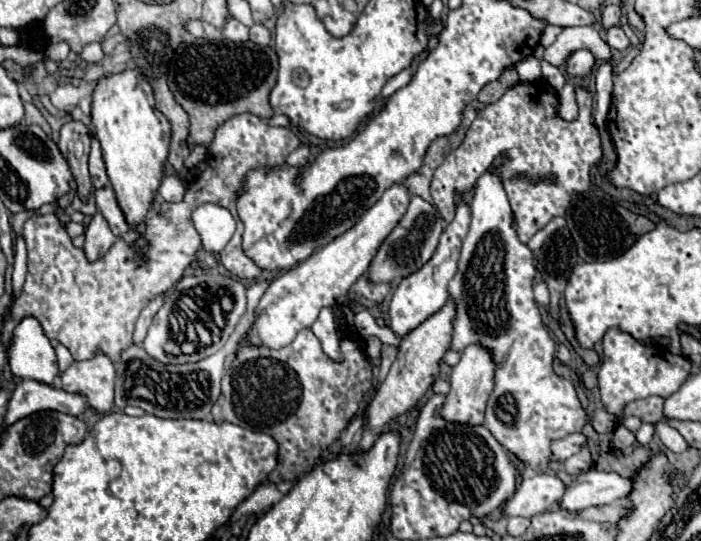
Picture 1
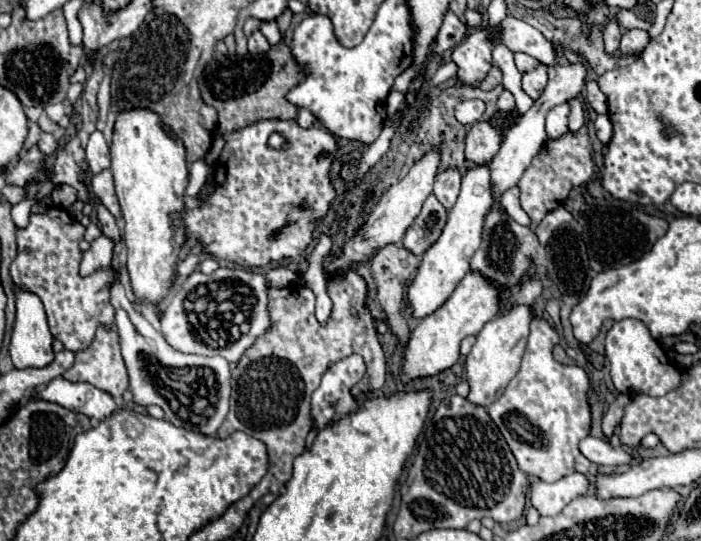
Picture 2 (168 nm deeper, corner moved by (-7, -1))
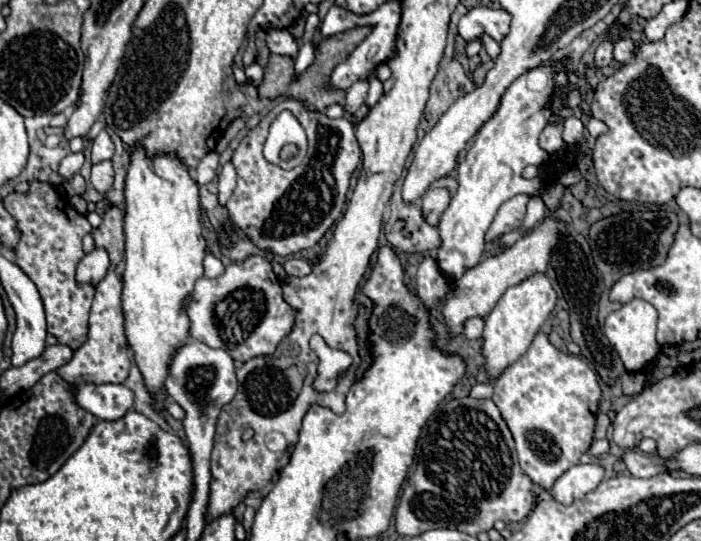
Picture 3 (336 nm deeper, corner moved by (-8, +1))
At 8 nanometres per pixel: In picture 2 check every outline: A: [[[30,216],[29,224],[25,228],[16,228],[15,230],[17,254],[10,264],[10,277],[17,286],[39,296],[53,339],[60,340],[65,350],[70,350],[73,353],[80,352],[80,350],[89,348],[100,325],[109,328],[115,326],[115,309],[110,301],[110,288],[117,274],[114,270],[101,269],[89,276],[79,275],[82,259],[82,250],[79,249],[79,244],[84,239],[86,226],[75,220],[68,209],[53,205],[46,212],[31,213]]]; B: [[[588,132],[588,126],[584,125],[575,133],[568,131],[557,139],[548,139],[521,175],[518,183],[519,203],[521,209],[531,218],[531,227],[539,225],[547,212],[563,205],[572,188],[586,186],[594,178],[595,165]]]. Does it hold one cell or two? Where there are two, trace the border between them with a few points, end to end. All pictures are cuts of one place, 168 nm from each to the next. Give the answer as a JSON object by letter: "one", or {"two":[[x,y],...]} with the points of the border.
{"A":"one","B":"one"}

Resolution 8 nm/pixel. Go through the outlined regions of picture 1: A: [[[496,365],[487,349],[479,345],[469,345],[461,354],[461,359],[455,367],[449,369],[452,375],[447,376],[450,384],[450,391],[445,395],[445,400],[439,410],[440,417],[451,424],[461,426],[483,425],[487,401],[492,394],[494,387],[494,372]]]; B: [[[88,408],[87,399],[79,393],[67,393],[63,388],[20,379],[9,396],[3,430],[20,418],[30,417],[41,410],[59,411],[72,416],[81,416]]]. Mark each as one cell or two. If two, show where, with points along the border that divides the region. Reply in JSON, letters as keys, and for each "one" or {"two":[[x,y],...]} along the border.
{"A":"one","B":"one"}

